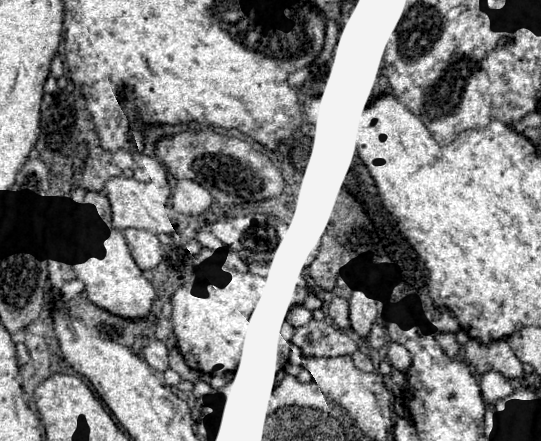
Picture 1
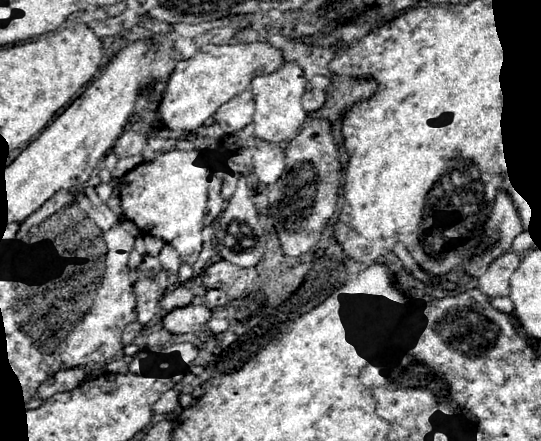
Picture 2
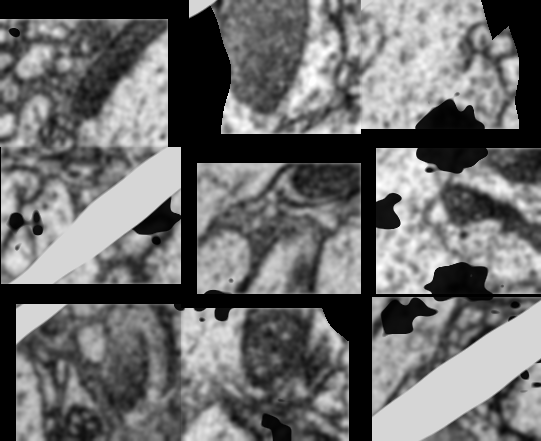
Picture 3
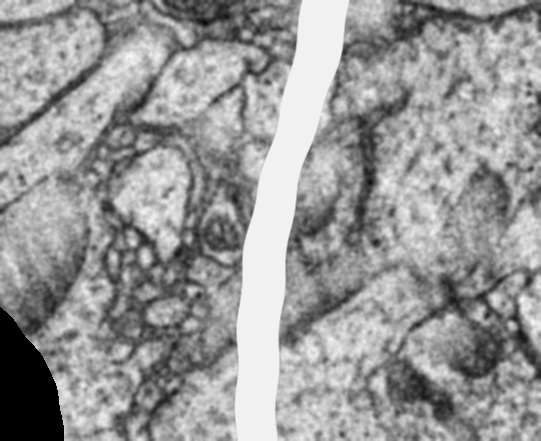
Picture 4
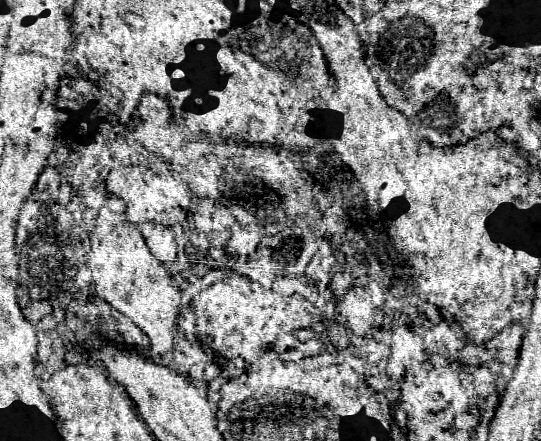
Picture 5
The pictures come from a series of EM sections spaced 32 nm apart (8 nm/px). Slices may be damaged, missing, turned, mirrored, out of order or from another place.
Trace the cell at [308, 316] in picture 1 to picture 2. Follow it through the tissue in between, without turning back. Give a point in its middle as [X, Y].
[169, 259]

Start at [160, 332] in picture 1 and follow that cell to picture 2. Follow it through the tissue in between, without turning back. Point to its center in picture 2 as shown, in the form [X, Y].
[158, 146]

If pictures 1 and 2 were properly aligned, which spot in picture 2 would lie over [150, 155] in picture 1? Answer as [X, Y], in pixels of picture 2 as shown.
[305, 120]

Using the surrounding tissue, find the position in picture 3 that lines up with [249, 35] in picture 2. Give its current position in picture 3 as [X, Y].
[5, 161]

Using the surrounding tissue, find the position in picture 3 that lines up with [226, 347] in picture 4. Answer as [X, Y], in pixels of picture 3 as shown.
[109, 84]

